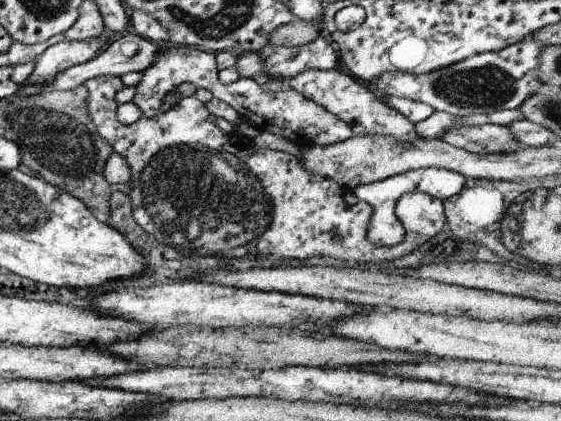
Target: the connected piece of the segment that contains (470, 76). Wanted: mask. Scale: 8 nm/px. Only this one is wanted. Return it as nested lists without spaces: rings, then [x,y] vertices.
[[[525,39],[495,52],[473,55],[430,73],[414,75],[408,72],[384,72],[373,82],[387,96],[419,101],[428,104],[433,110],[454,117],[511,110],[519,108],[543,84],[538,79],[538,66],[545,46],[536,40]]]

